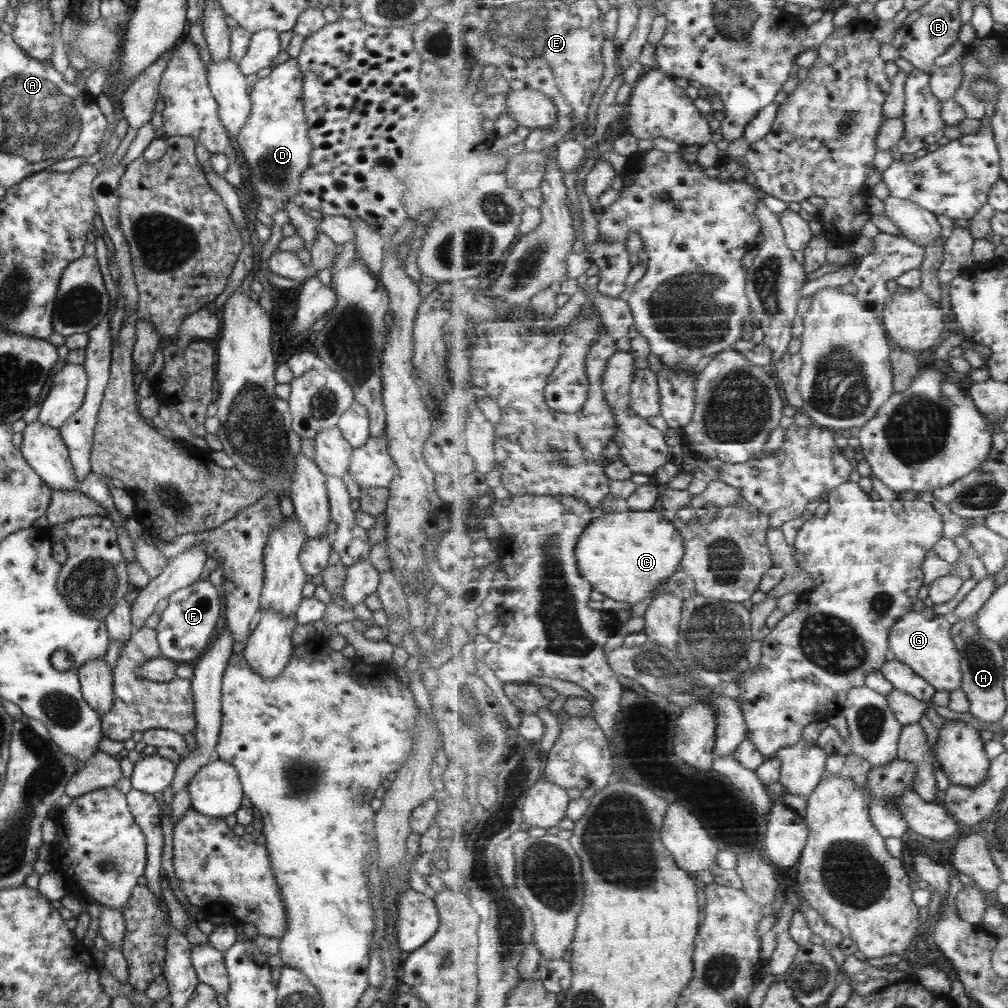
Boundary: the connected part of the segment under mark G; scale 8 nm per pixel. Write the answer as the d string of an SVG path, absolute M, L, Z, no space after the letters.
M933 608L908 612L891 629L890 650L896 660L919 673L937 691L952 693L955 689L962 688L963 684L962 656L953 639L952 628L953 624L949 624L947 618L943 614L937 614Z

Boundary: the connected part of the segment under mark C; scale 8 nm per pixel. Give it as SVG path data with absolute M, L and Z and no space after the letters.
M661 509L647 512L598 514L575 548L583 578L595 591L630 606L655 599L655 590L673 574L680 575L686 545L674 522L662 516Z

